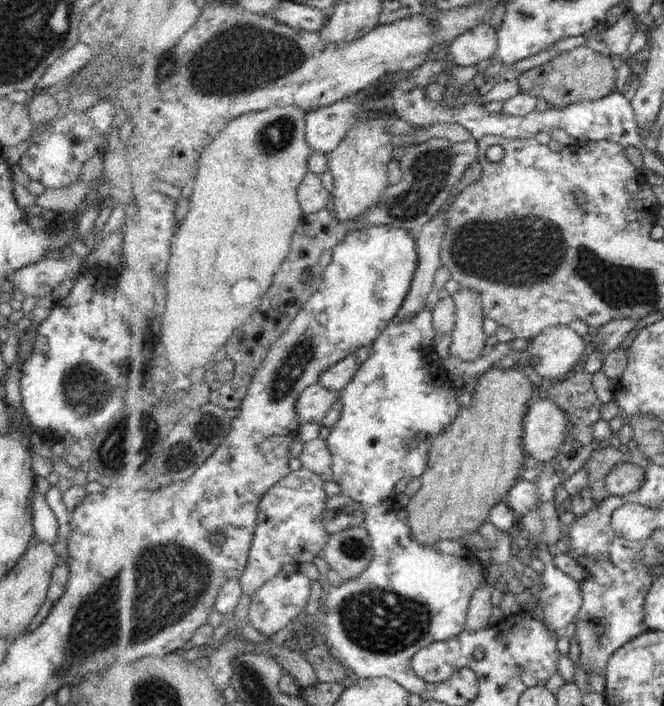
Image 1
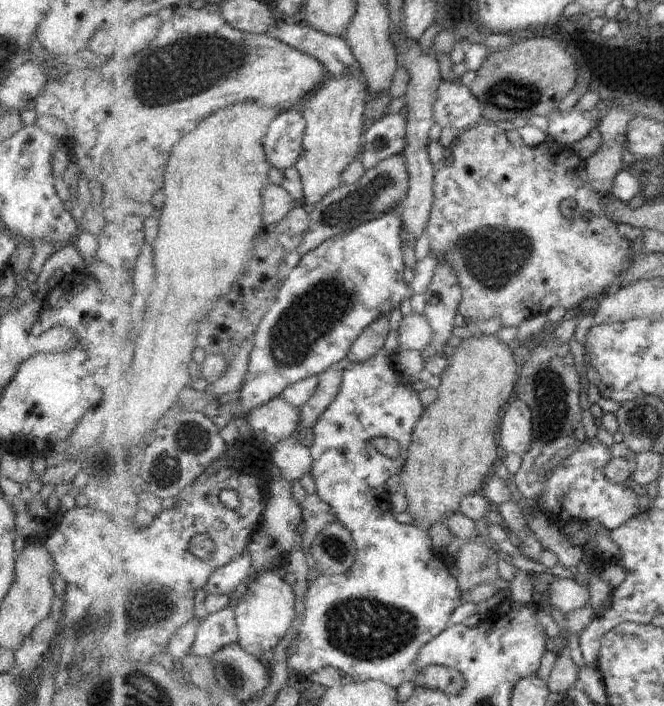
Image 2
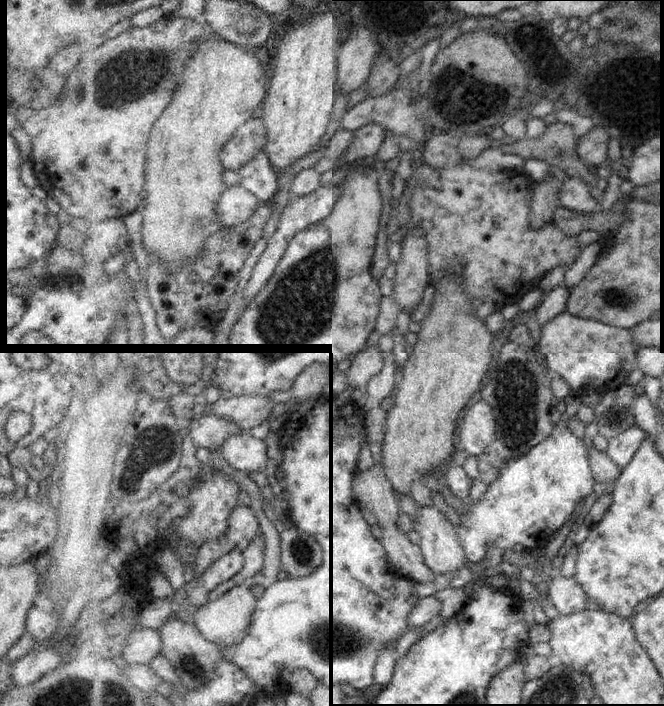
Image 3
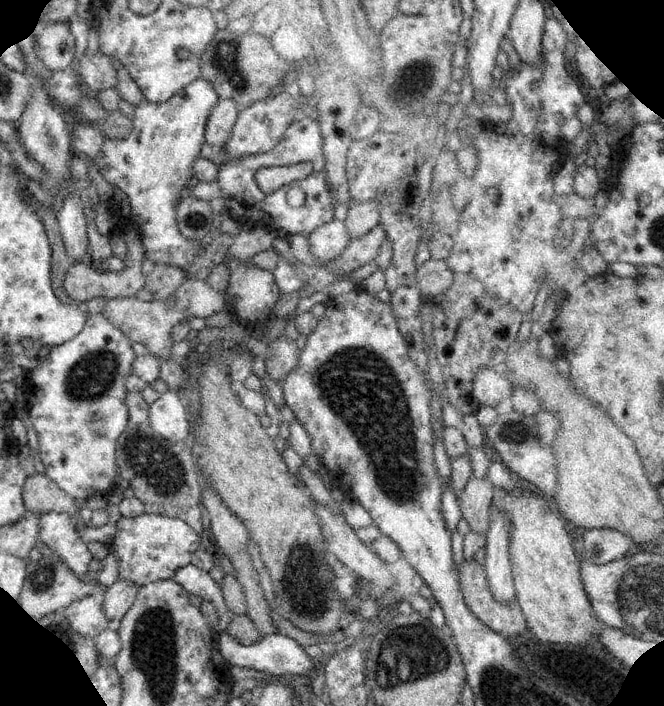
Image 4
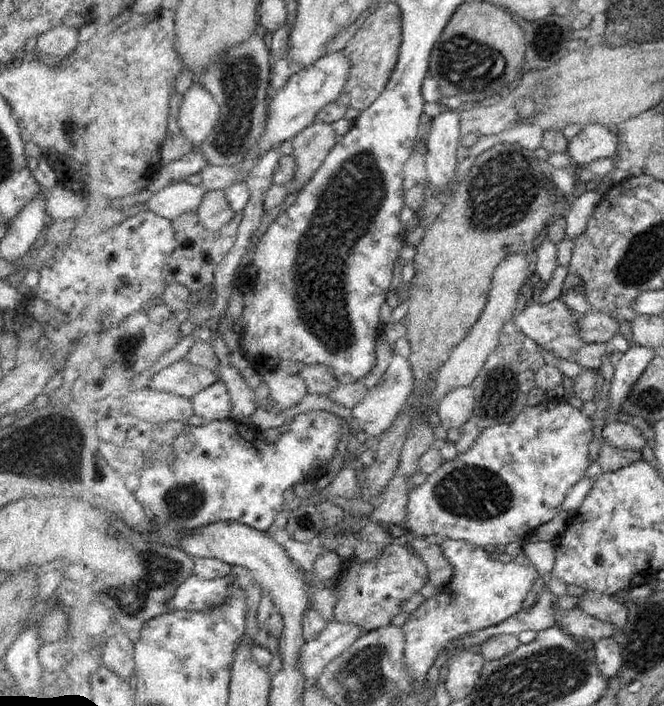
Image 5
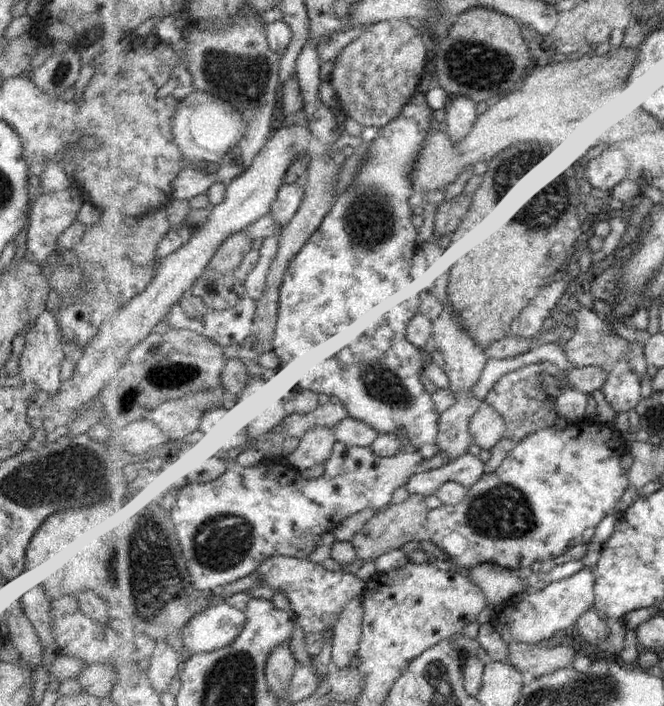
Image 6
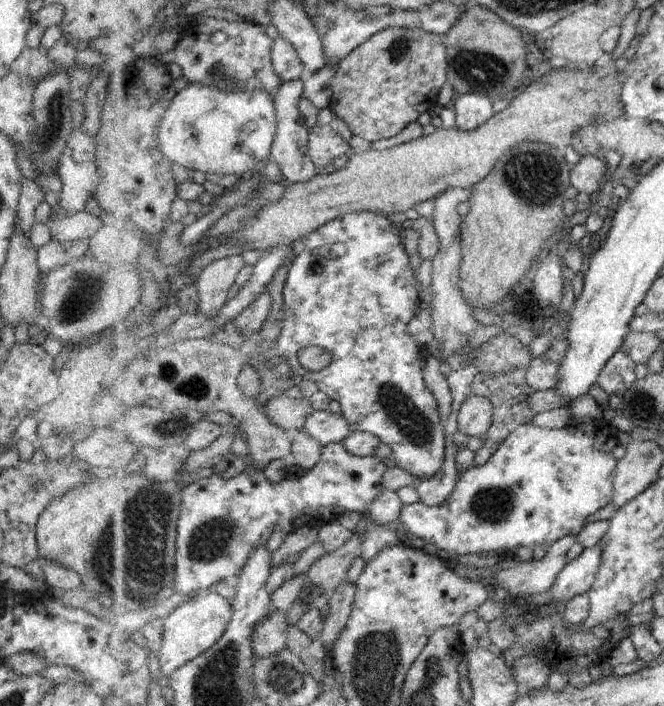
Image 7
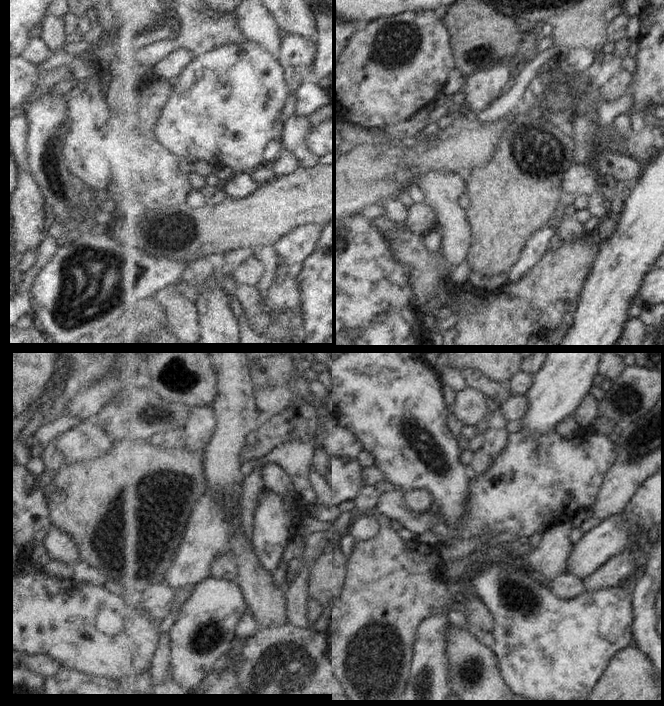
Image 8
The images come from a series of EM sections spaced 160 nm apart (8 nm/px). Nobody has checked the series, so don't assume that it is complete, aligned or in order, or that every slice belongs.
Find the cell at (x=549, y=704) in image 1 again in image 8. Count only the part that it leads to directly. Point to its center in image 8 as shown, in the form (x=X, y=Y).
(x=477, y=679)

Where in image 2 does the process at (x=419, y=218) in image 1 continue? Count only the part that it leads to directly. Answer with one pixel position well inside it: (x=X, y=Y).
(x=384, y=188)

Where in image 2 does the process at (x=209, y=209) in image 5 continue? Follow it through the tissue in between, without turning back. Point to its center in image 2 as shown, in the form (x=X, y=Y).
(x=278, y=202)

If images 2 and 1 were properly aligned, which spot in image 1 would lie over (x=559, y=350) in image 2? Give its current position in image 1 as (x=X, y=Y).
(x=578, y=354)

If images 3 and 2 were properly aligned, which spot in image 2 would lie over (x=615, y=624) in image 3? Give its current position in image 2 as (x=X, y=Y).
(x=635, y=626)

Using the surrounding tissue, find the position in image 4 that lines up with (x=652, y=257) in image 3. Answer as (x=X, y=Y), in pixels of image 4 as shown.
(x=156, y=675)

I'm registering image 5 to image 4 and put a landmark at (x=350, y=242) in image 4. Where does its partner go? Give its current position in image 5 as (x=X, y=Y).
(x=211, y=392)

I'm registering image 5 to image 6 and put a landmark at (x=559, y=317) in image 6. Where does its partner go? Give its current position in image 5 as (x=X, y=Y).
(x=528, y=295)

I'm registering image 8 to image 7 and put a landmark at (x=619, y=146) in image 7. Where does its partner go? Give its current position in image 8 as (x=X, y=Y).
(x=623, y=138)

